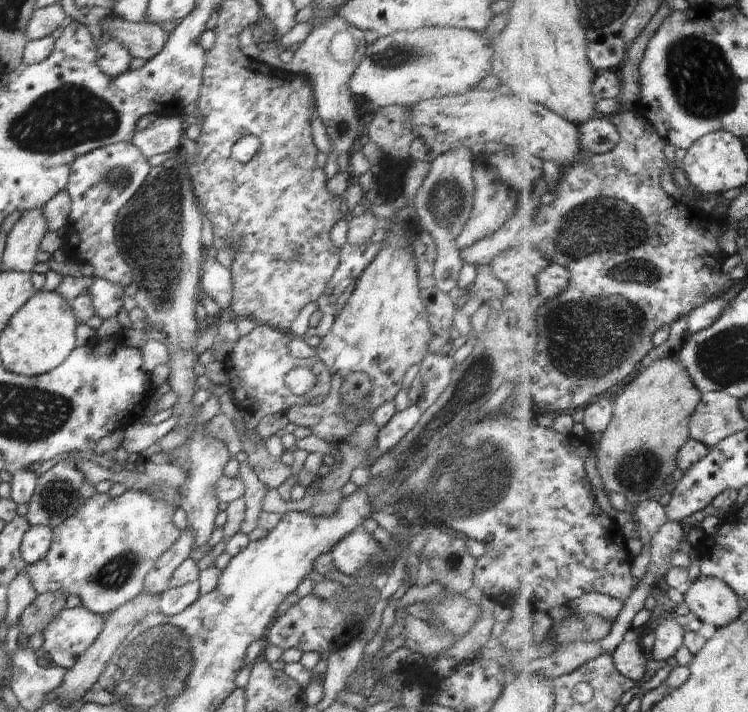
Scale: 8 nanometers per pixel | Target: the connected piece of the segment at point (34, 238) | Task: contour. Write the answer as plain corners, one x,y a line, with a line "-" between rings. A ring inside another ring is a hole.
43,207
24,211
7,234
3,254
4,271
10,269
31,273
36,254
41,250
41,240
47,231
47,220

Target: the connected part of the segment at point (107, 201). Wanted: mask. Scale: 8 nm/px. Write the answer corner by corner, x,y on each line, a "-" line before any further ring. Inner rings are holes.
131,142
98,147
74,160
65,188
71,198
71,211
65,226
65,233
62,236
61,256
69,257
72,262
79,265
88,262
95,268
94,278
96,279
110,281
122,289
130,286
133,282
132,269
124,262
124,257
119,253
114,225
118,211
121,211
121,208
134,196
150,171
151,166
148,159

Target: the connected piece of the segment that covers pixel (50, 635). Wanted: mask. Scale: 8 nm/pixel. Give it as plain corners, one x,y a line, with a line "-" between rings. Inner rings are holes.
76,607
73,609
62,609
44,628
44,642
42,648
46,652
48,661
54,662
56,667
68,670
81,654
84,654
90,645
98,638
102,632
105,616
95,615
86,610
86,607

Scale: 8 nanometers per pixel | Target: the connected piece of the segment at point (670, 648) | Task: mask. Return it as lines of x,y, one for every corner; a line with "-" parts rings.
674,619
663,621
655,631
656,642
652,651
654,659
668,660
676,656
678,650
684,646
686,631
688,631
687,627

